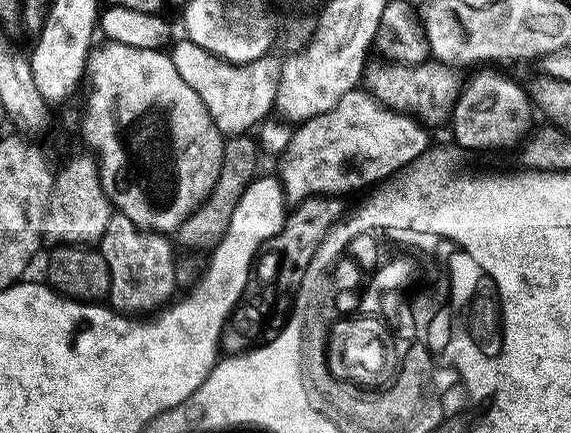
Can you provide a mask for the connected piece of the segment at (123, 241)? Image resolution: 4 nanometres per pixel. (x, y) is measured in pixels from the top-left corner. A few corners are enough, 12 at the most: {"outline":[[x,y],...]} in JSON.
{"outline":[[113,213],[98,243],[107,301],[125,316],[177,293],[161,234]]}

